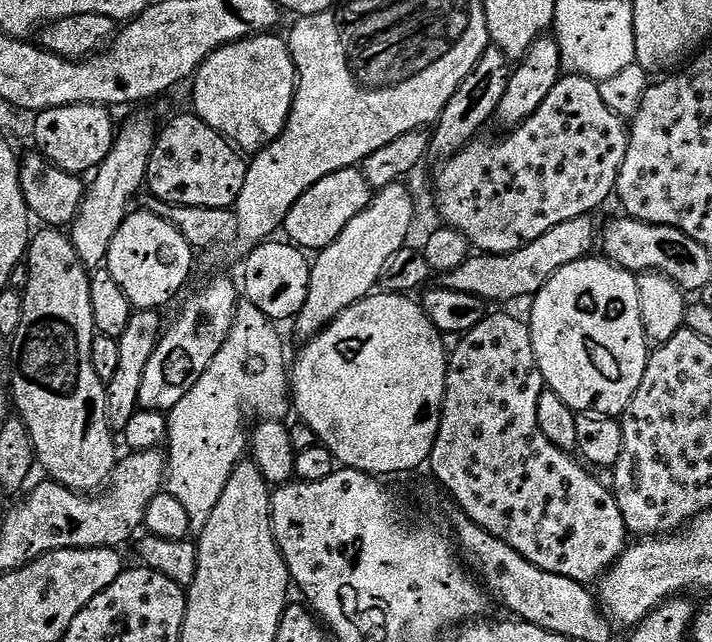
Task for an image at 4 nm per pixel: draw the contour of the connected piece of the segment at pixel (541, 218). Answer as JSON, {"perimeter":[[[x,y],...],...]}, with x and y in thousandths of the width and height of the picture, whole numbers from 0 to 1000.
{"perimeter":[[[788,117],[787,126],[767,146],[761,165],[750,171],[750,178],[739,190],[733,190],[728,198],[718,201],[712,207],[709,218],[697,218],[692,224],[684,224],[680,215],[670,215],[657,229],[650,231],[645,240],[635,243],[631,249],[622,251],[617,257],[618,269],[612,274],[612,324],[618,329],[618,336],[625,350],[639,355],[654,372],[664,388],[688,399],[709,399],[722,389],[733,389],[744,377],[761,371],[767,358],[778,358],[778,352],[789,352],[789,346],[801,346],[813,336],[823,336],[836,332],[836,324],[843,324],[854,310],[861,310],[868,283],[868,271],[874,265],[874,252],[879,252],[879,234],[882,232],[883,195],[878,182],[862,178],[851,159],[846,159],[843,132],[836,125],[824,125],[820,118]]]}

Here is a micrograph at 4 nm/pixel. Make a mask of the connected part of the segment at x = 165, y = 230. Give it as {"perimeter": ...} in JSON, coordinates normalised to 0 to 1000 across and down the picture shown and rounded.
{"perimeter":[[[206,327],[191,329],[181,329],[166,364],[160,368],[149,414],[154,427],[160,427],[160,439],[166,439],[177,464],[183,464],[187,481],[230,483],[257,452],[270,424],[272,389],[237,343]]]}

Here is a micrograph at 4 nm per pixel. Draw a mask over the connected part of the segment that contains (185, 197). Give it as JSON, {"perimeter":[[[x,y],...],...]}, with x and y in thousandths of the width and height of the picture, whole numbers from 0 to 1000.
{"perimeter":[[[265,178],[223,201],[208,254],[205,293],[235,318],[324,326],[340,302],[347,269],[344,245],[317,213],[306,210],[279,181]]]}

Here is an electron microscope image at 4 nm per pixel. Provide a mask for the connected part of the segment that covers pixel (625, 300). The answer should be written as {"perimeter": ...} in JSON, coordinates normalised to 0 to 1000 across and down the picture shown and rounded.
{"perimeter":[[[822,402],[789,414],[767,445],[754,455],[747,474],[750,551],[765,600],[777,617],[789,620],[805,642],[838,642],[875,650],[907,583],[913,537],[902,508],[902,477],[896,477],[896,439],[889,425],[853,402]]]}

